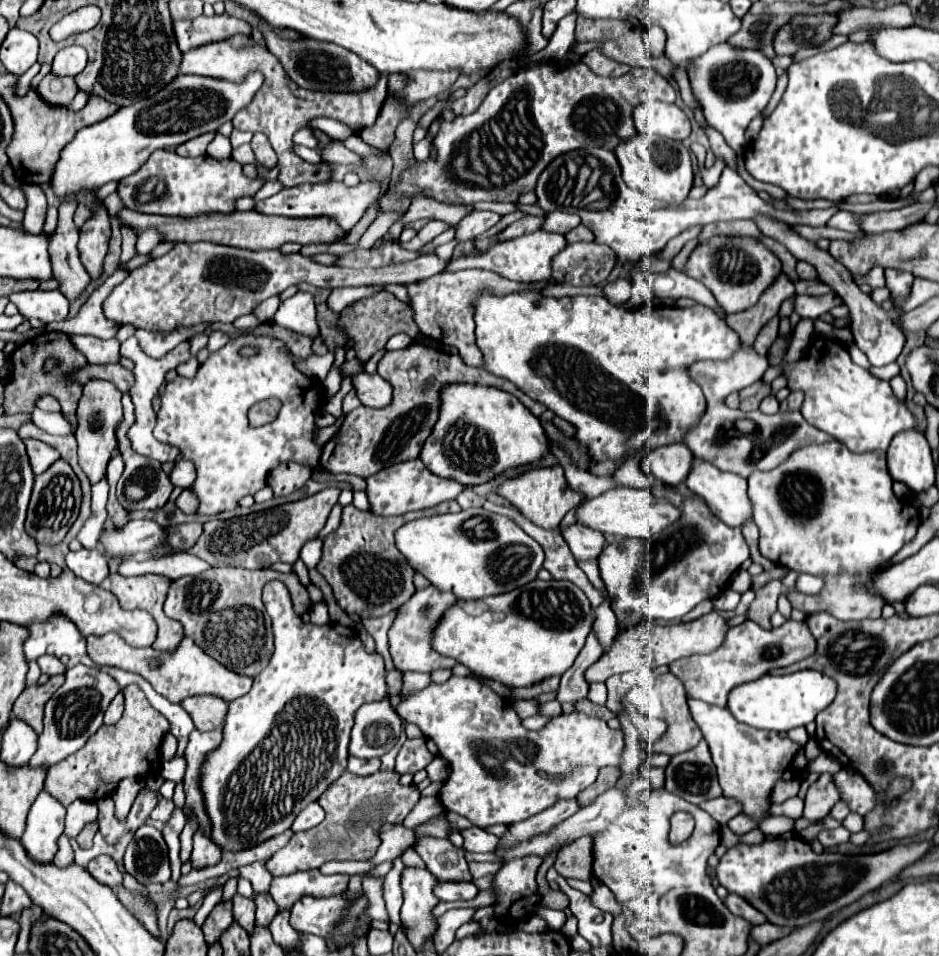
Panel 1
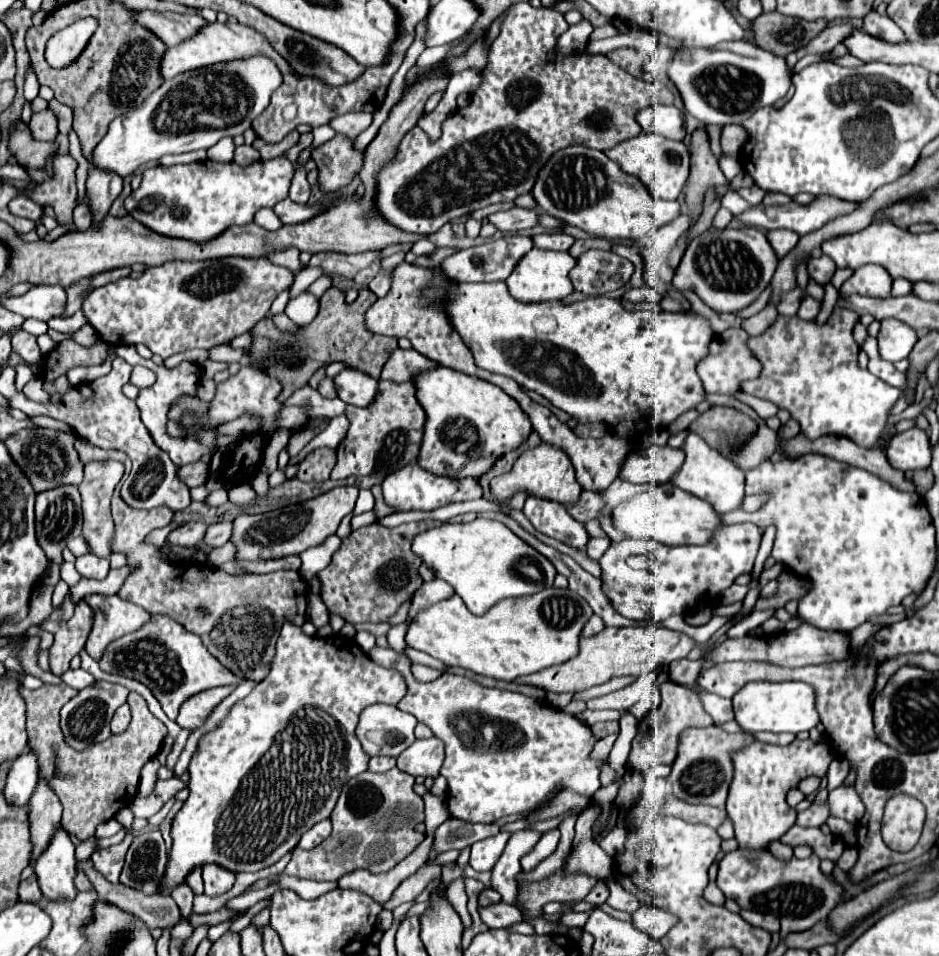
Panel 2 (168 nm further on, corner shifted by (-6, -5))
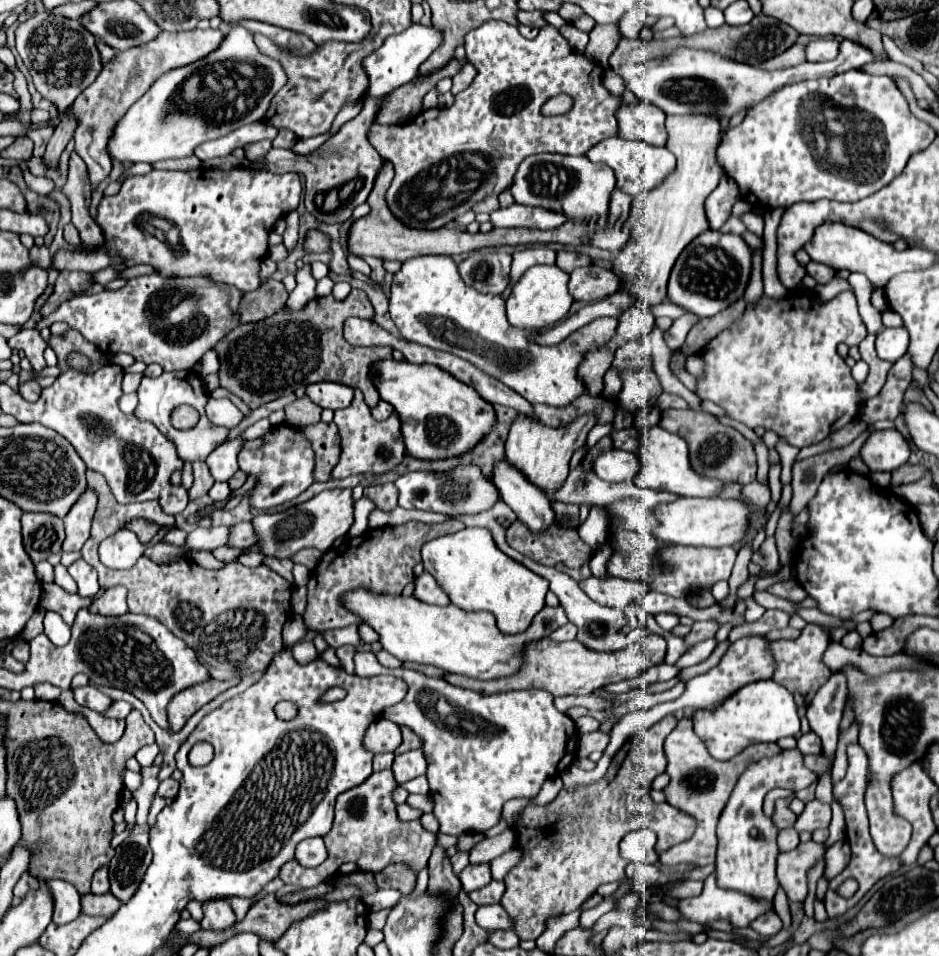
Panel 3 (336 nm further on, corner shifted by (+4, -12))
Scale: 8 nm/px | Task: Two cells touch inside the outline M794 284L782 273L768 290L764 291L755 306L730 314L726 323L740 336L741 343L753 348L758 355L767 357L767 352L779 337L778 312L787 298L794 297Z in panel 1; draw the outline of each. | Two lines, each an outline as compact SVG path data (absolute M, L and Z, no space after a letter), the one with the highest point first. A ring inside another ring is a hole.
M782 273L768 290L764 291L755 306L744 311L730 314L726 323L740 336L741 343L752 348L764 325L778 315L781 304L787 298L794 297L794 284Z
M778 315L770 319L768 323L764 325L764 328L761 330L761 334L758 334L756 338L756 343L752 347L758 355L767 357L767 352L772 347L772 344L776 342L776 339L779 337L779 318Z

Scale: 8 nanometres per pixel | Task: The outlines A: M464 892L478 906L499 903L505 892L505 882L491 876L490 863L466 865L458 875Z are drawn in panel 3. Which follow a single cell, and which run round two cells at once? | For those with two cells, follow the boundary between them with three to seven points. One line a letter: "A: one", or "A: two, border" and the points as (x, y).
A: two, border (492, 880), (480, 886), (468, 893)

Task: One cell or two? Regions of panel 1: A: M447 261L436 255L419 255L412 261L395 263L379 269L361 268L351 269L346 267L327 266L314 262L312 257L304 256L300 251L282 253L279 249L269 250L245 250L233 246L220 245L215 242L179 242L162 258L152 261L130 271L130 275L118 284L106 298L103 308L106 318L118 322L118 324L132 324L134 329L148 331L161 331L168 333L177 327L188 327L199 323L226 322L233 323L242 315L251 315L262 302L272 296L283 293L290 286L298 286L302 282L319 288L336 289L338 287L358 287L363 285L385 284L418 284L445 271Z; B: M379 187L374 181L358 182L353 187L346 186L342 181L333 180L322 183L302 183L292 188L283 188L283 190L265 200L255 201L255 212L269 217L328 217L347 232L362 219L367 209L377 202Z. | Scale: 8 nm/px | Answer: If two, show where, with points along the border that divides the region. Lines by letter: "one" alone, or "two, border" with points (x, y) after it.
A: one
B: one

